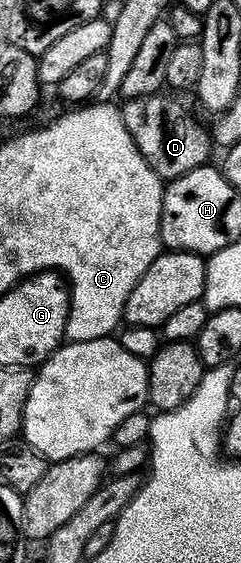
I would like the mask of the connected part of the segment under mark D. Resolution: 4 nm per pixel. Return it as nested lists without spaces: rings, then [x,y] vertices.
[[[163,96],[124,100],[121,112],[125,127],[129,135],[133,135],[133,143],[137,151],[141,151],[145,163],[149,163],[149,167],[153,167],[155,174],[163,178],[164,182],[169,182],[208,164],[212,160],[213,140],[212,134],[206,128],[203,130],[202,125],[187,114],[181,102]]]

